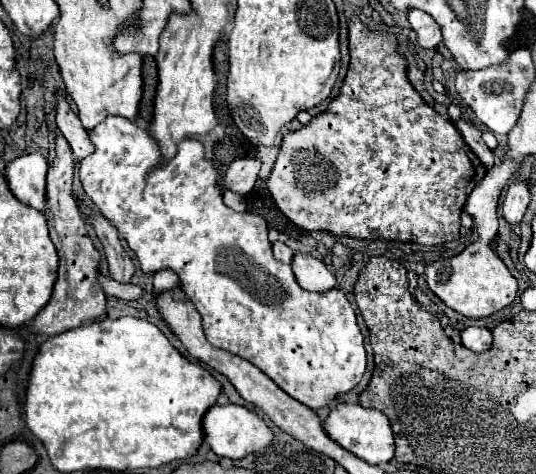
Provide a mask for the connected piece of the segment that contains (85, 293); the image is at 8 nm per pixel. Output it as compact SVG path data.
M56 133L54 135L54 145L56 145L56 159L52 161L46 177L46 199L48 207L44 207L44 215L48 221L50 229L50 239L58 251L60 257L60 267L58 267L58 281L54 285L52 299L48 305L36 315L36 319L22 329L22 337L26 339L30 333L36 335L58 335L68 329L80 327L84 321L94 321L104 313L106 307L106 293L98 285L96 271L100 263L100 255L94 249L82 213L76 205L76 199L72 195L72 177L74 177L74 157L68 147L68 141Z

